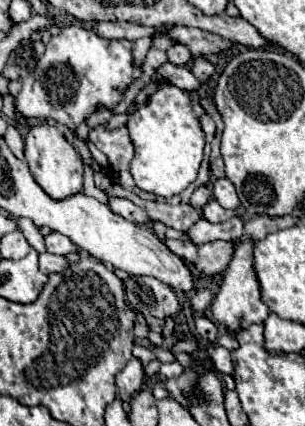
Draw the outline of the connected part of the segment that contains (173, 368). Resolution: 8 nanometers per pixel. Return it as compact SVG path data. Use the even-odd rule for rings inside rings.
M175 360L171 363L162 364L159 375L162 378L173 378L173 377L179 377L181 373L183 372L184 368L181 366L181 364Z

